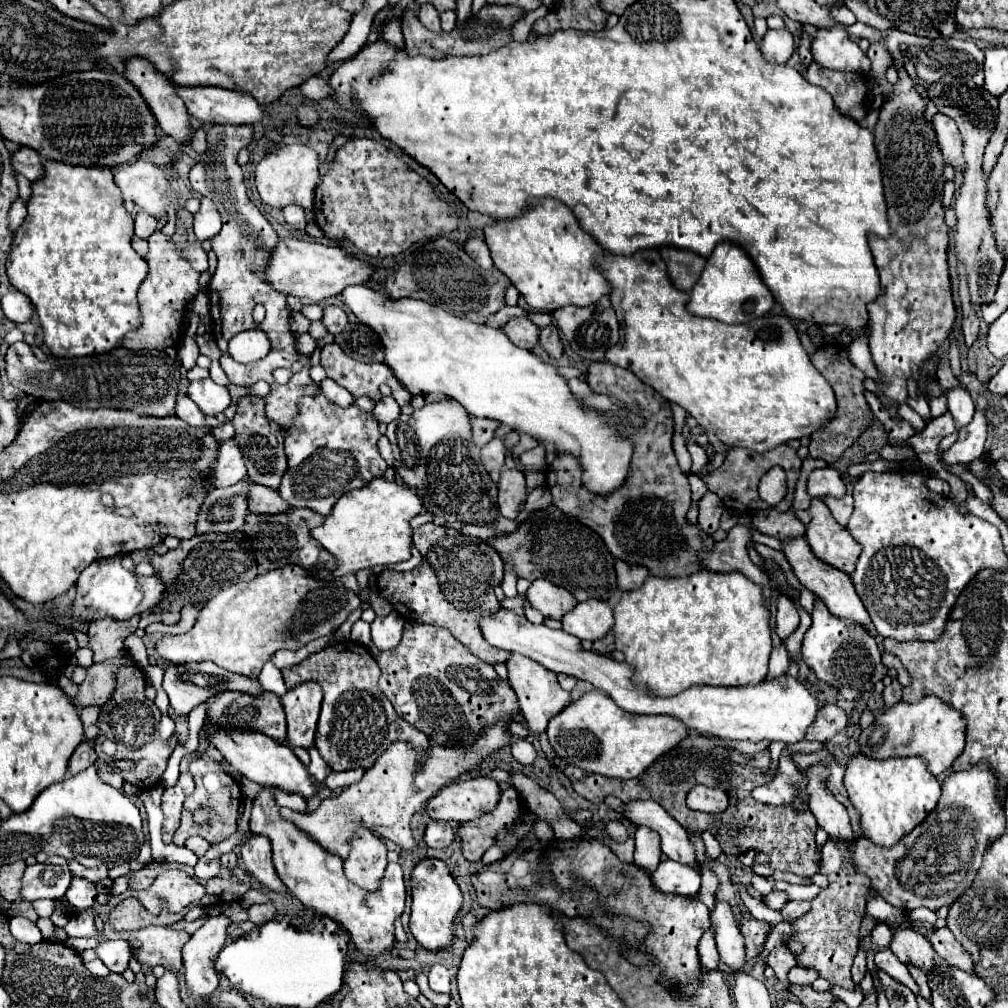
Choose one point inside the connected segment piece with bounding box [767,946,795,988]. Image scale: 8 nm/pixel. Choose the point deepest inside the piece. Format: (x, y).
(780, 959)

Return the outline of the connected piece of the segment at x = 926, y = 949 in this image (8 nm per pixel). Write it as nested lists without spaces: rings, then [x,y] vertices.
[[[891,926],[893,940],[891,940],[891,952],[903,962],[903,964],[915,964],[923,972],[931,972],[935,966],[935,952],[927,938],[917,932],[915,928],[899,928]]]

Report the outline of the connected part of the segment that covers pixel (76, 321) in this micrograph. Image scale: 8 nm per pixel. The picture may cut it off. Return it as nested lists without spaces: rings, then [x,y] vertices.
[[[47,160],[43,170],[45,174],[31,184],[27,216],[13,238],[7,260],[9,282],[31,298],[53,356],[73,358],[107,352],[117,348],[129,330],[141,326],[137,290],[147,276],[147,262],[131,248],[133,216],[123,206],[109,166],[69,166]]]

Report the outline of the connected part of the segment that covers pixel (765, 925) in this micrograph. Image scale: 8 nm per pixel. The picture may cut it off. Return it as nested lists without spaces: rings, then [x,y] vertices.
[[[743,910],[743,934],[745,934],[745,944],[747,944],[747,958],[753,960],[761,952],[761,948],[767,942],[767,936],[771,932],[769,922],[755,920],[751,914],[745,914]]]

